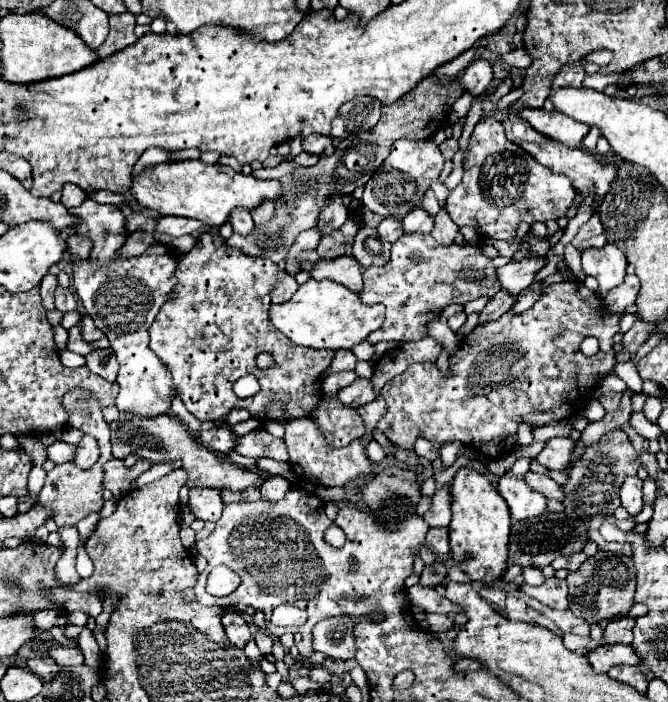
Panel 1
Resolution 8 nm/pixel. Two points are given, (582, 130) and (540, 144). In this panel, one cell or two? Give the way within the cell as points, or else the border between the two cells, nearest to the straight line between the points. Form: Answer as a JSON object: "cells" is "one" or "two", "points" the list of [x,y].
{"cells":"two","points":[[517,115],[527,121],[535,131],[555,141],[560,141],[567,147],[578,148]]}

